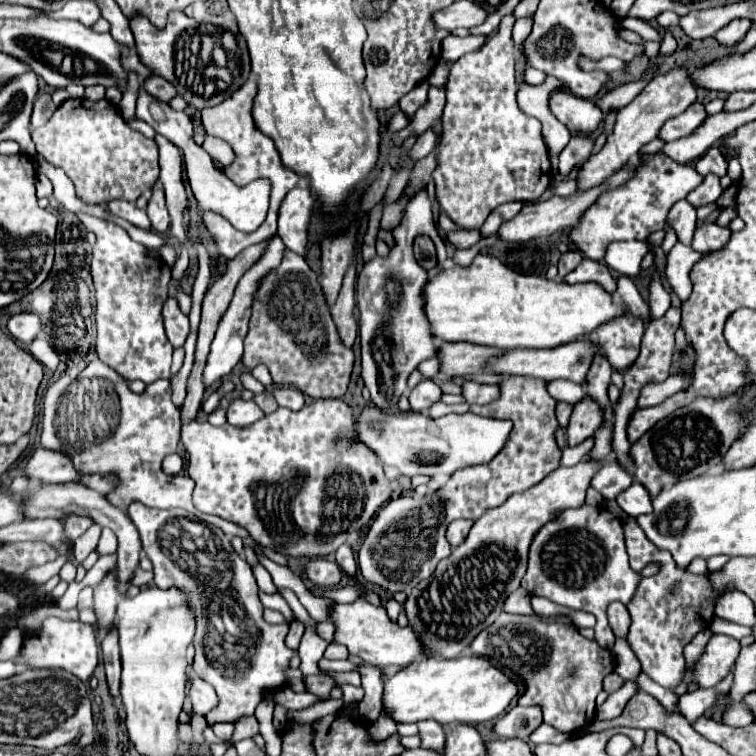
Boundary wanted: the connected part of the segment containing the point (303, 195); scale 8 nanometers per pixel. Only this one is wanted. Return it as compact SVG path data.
M296 186L292 188L278 210L278 236L284 240L284 244L296 252L306 254L306 230L312 218L314 198L308 188Z

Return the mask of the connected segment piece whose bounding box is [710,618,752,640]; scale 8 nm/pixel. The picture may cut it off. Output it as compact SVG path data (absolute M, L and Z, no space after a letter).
M714 618L712 624L710 624L710 630L712 630L714 634L734 636L736 640L740 640L742 636L750 636L750 634L752 634L752 628L748 628L748 626L740 626L740 624L734 624L734 622L724 620L724 618Z

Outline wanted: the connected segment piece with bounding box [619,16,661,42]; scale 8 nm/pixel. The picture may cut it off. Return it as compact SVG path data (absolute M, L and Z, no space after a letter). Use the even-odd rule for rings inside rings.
M626 16L619 20L619 24L624 29L636 32L645 40L657 42L660 42L661 40L661 37L657 30L646 21Z

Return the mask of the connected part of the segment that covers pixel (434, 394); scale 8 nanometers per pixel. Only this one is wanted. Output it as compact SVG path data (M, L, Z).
M422 380L408 396L412 410L428 410L434 402L438 402L442 396L442 390L432 380Z

